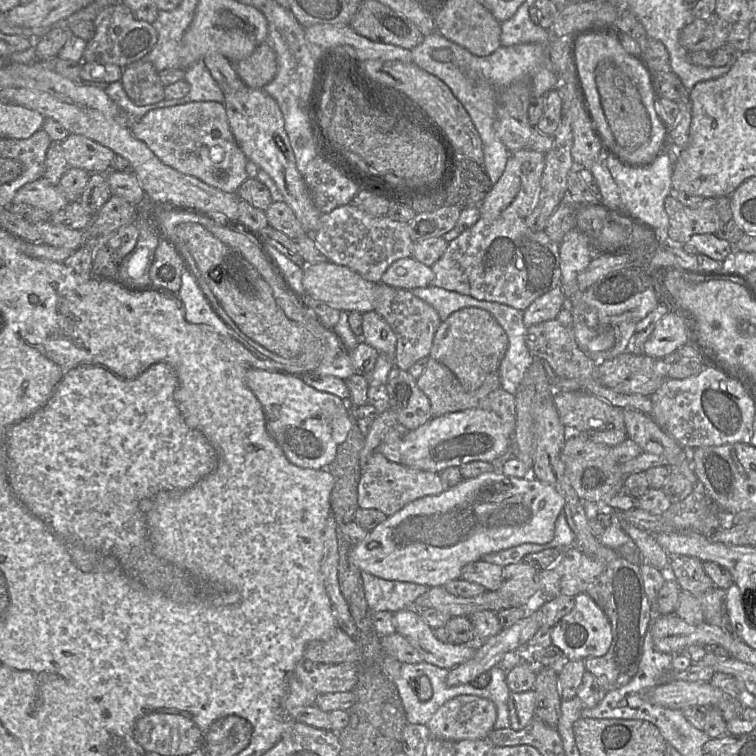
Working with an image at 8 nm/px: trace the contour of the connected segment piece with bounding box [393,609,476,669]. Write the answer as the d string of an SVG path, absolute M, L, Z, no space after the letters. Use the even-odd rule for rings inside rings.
M415 609L393 613L396 631L420 653L425 662L452 669L474 656L476 645L441 642Z

